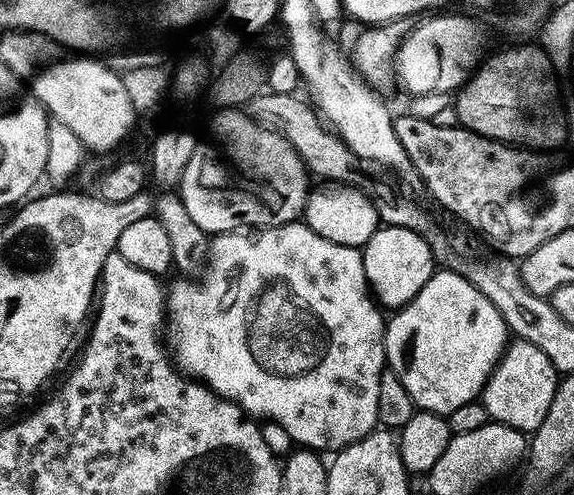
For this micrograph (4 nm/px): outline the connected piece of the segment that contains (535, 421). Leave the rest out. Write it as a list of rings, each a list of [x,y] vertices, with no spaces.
[[[513,339],[506,344],[479,400],[494,422],[532,435],[547,416],[558,380],[556,367],[551,359],[547,359],[547,355],[543,355],[543,351],[539,351],[539,347],[535,347],[535,343]]]

